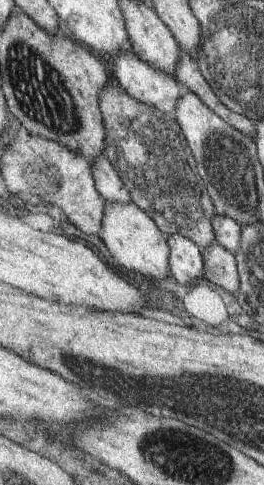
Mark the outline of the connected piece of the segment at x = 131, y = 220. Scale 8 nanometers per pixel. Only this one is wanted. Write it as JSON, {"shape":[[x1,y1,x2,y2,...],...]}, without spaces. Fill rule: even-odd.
{"shape":[[105,200,102,228,98,234,113,258,128,270,134,270,152,278,171,276,168,236,159,224,141,206]]}

